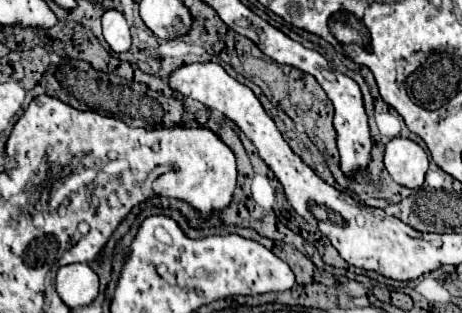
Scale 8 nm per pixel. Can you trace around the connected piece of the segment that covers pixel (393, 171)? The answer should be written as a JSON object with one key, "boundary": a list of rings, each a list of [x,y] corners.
{"boundary":[[[397,136],[387,142],[383,162],[391,178],[401,186],[407,186],[411,190],[423,186],[425,172],[429,168],[429,158],[419,144]]]}

